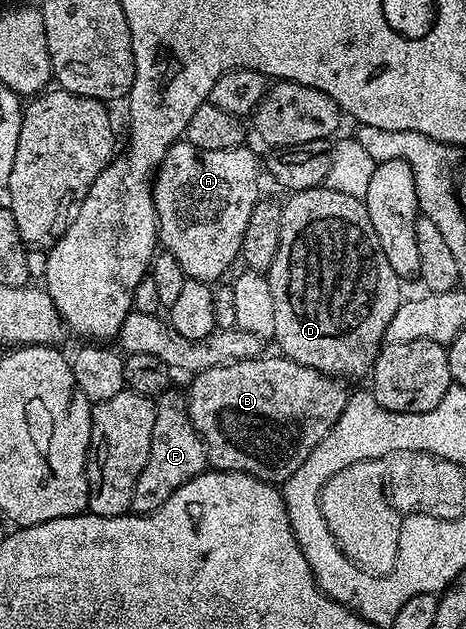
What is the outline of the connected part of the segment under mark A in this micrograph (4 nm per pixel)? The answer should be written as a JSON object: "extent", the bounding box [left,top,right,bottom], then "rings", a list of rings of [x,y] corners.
{"extent":[154,141,262,284],"rings":[[[181,141],[169,147],[164,163],[154,180],[154,194],[156,197],[156,222],[158,224],[158,239],[162,244],[163,250],[167,254],[173,255],[184,270],[188,279],[196,279],[199,283],[215,284],[215,279],[220,279],[232,267],[232,262],[241,258],[240,250],[242,249],[242,241],[246,237],[246,229],[250,225],[250,217],[254,213],[257,203],[262,198],[260,192],[260,171],[262,175],[262,167],[256,164],[256,155],[251,151],[248,145],[232,149],[202,149],[196,148],[187,141]]]}

